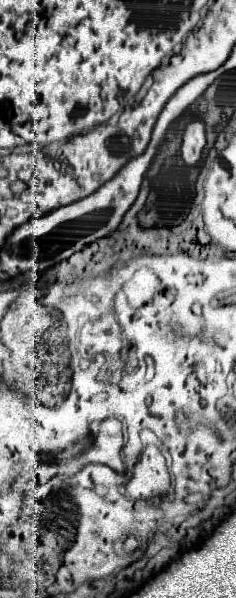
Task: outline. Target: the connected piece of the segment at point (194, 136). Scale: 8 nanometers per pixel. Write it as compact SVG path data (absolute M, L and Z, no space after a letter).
M202 120L188 122L184 128L184 136L182 136L182 158L184 158L184 162L188 166L194 166L200 160L204 146L206 146L204 122Z

